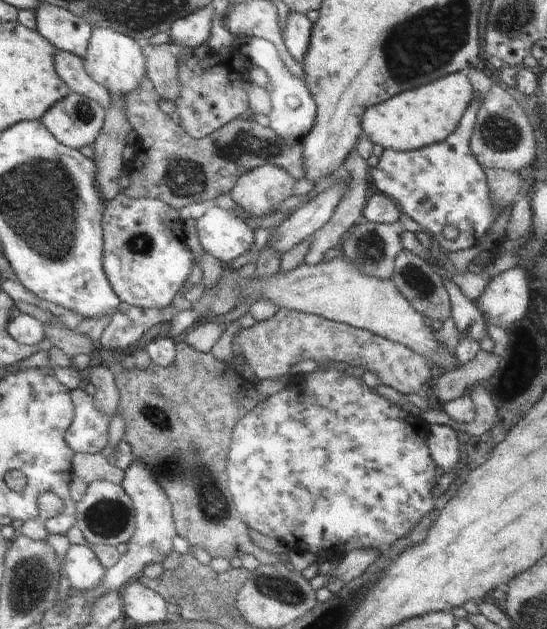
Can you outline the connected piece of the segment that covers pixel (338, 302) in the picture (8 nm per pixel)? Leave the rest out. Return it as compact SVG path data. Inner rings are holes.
M346 256L334 258L329 262L320 262L313 266L305 263L292 271L281 275L277 273L263 280L243 278L239 269L232 270L224 266L224 271L217 282L215 290L206 288L205 295L200 301L191 300L189 310L197 313L197 318L203 317L207 311L216 315L228 313L246 300L269 299L282 308L314 314L329 320L350 324L399 344L411 347L419 354L430 356L441 365L441 371L459 369L455 353L450 354L437 347L432 327L424 325L424 319L403 298L400 290L390 278L379 278L358 269L353 261Z

